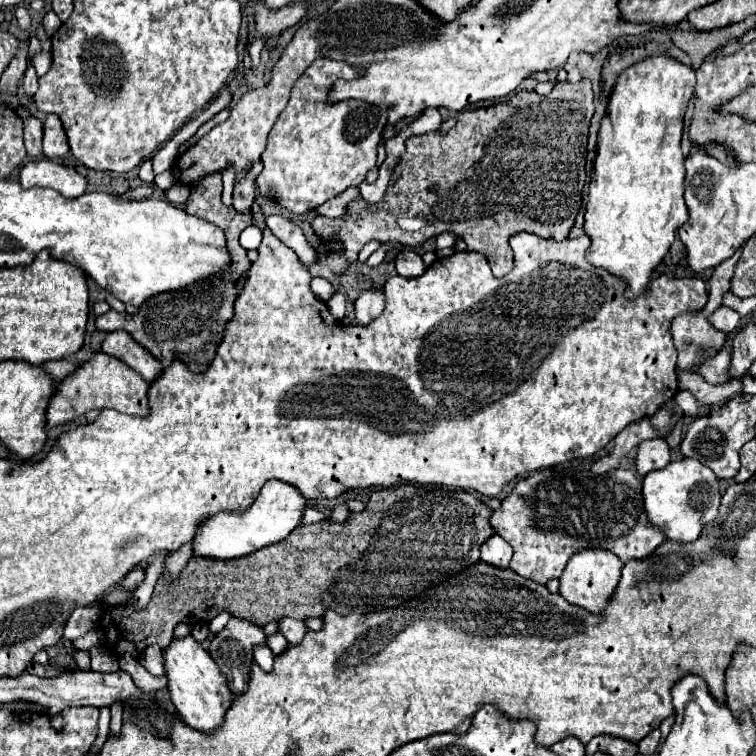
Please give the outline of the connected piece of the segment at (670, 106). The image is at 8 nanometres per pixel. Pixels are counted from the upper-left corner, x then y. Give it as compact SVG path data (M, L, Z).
M654 55L628 67L616 81L608 103L608 113L604 115L598 131L594 173L584 215L584 231L592 241L586 259L592 261L592 265L620 277L626 283L624 295L628 299L634 299L646 291L654 269L668 255L678 227L688 221L688 209L684 205L684 155L680 151L680 139L694 81L696 77L692 67L664 55Z

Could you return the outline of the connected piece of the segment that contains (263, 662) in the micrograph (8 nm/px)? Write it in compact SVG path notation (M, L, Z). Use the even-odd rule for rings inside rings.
M256 645L254 647L254 661L262 667L262 669L272 669L272 663L274 663L274 653L266 647L266 645Z

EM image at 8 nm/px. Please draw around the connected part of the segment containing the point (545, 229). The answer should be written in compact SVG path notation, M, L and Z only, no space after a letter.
M582 79L578 83L560 81L546 97L534 91L520 91L508 97L508 101L494 103L484 111L464 109L458 113L458 123L446 135L426 133L406 139L406 153L394 167L386 197L380 203L368 205L364 199L360 199L356 205L352 205L352 209L348 209L348 219L316 217L312 221L312 227L322 243L336 235L344 247L338 253L320 255L318 263L308 267L310 273L314 277L322 275L332 281L358 259L360 249L372 239L380 243L398 241L404 245L420 245L426 239L448 231L464 239L468 251L486 255L492 273L496 277L504 277L514 263L508 243L512 235L524 231L544 239L564 241L574 227L574 219L582 201L582 187L586 181L584 163L588 127L594 113L592 99L594 93L590 79Z

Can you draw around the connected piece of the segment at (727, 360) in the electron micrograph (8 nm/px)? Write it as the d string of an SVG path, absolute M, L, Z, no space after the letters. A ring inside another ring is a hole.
M726 339L722 349L716 355L706 357L702 363L698 363L694 367L694 371L700 373L710 385L724 385L732 379L728 373L730 363L732 363L732 343L730 343L730 339Z

